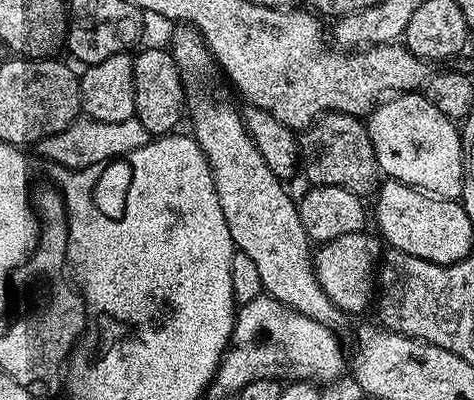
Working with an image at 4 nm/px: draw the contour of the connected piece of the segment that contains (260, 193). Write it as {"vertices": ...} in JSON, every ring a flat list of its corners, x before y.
{"vertices":[[187,24,177,25,173,30,176,31,172,34,170,53,180,69,190,118,192,114,190,134,202,148,212,169,218,204,222,207,222,216,226,216,226,228,230,228,233,247,254,260,258,276,262,276,263,293,310,320,335,327,342,313,319,283,313,266,314,250,306,228,302,228,297,199,288,195,284,187,287,185,274,176,266,160,262,160,262,152,258,152,244,127,241,111,236,111,228,102,219,102,204,94,208,73,214,70,214,59,202,35,196,27]]}

